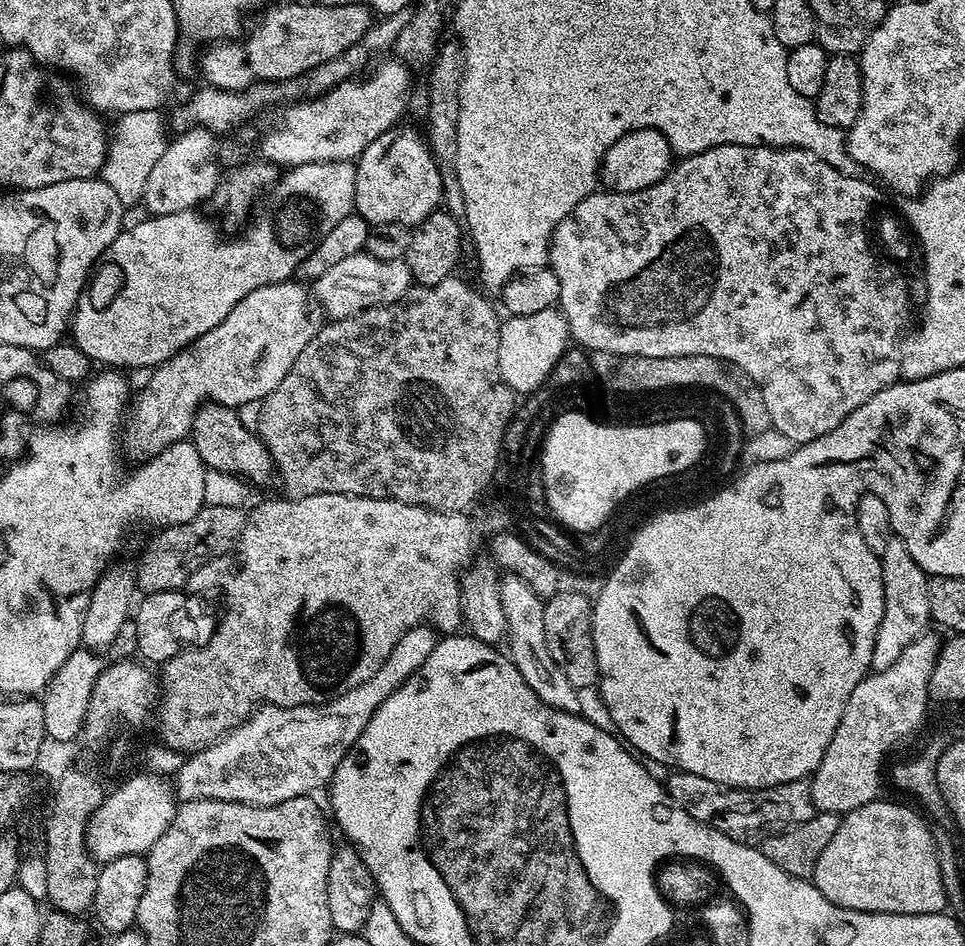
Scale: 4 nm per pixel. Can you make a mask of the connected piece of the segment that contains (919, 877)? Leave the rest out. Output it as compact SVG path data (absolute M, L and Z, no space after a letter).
M877 798L866 806L847 813L838 826L838 834L830 838L811 879L831 904L859 912L886 914L934 914L945 911L946 897L940 873L940 859L936 853L936 837L929 821L904 804L891 804Z

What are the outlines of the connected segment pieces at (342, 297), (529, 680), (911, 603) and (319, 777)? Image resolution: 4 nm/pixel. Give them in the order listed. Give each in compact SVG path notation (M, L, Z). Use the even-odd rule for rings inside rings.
M362 251L330 266L330 270L326 270L326 274L315 281L314 296L317 301L320 299L324 303L324 312L328 318L341 320L367 308L400 300L413 284L412 271L404 260L379 260Z
M515 574L505 575L501 579L500 598L507 628L507 644L509 643L507 651L515 668L544 705L563 712L575 711L578 690L566 674L562 673L562 668L554 662L545 640L545 627L542 621L543 599Z
M893 538L890 546L880 556L880 569L884 583L884 609L882 622L878 626L878 634L874 638L874 652L872 654L872 672L886 670L886 666L894 666L912 642L919 636L925 635L927 624L932 620L930 602L928 597L929 575L910 558L910 550L904 548L901 540Z
M421 626L419 628L408 628L406 634L402 634L402 638L398 638L398 642L394 646L394 650L390 650L390 658L386 658L386 662L382 662L382 670L378 670L378 674L374 674L374 678L366 678L366 682L362 682L362 686L354 686L354 690L346 690L346 694L337 696L335 700L327 700L325 704L303 704L302 706L278 706L277 704L265 704L256 709L247 720L243 720L238 727L233 728L216 743L211 744L209 748L203 748L200 752L191 753L187 757L185 765L174 773L174 795L177 801L183 802L185 800L229 800L230 802L242 802L243 804L281 804L290 798L298 798L299 796L306 796L315 793L315 788L320 788L329 783L332 774L336 769L338 762L342 760L345 753L352 748L354 742L360 737L360 734L366 722L370 722L370 718L374 714L374 710L378 708L386 700L386 698L393 692L399 684L404 683L408 677L413 673L419 671L422 662L430 656L430 650L434 650L438 636L431 627Z

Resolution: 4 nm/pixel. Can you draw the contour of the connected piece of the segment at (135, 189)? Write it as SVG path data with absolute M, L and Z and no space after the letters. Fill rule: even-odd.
M138 110L137 112L125 112L110 132L108 153L104 159L102 178L118 194L118 198L126 206L139 205L144 198L146 190L146 177L158 158L162 158L166 147L164 140L164 120L157 110Z

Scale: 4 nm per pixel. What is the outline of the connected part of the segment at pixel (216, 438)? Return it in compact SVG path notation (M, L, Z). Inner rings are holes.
M201 404L194 414L190 439L200 451L202 462L216 472L229 472L232 476L241 476L252 484L264 484L273 479L272 459L261 442L259 435L251 427L240 421L241 413L235 408L221 404Z

